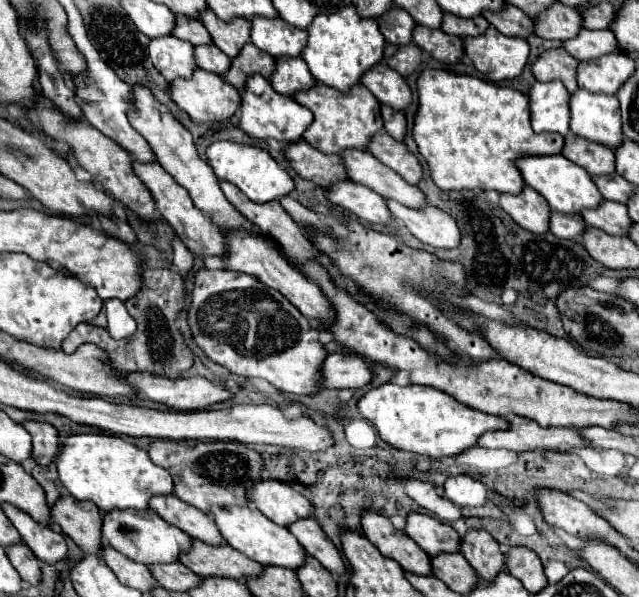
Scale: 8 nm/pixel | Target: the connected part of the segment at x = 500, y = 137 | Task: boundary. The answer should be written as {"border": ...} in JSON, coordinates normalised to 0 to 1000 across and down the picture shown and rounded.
{"border":[[[662,116],[656,132],[653,132],[653,159],[656,159],[656,179],[653,179],[653,189],[649,189],[649,199],[646,199],[646,233],[656,246],[656,256],[662,260],[668,280],[671,280],[671,293],[678,300],[678,307],[687,313],[687,317],[775,317],[781,323],[800,323],[800,327],[809,327],[815,323],[818,317],[818,300],[815,300],[815,290],[809,286],[806,280],[806,266],[809,263],[818,263],[818,260],[869,260],[869,256],[878,256],[878,246],[881,246],[881,229],[875,223],[837,223],[831,216],[831,203],[828,203],[828,179],[825,179],[825,162],[818,156],[812,156],[809,149],[800,149],[800,146],[787,146],[787,142],[778,142],[778,139],[768,139],[768,136],[759,136],[759,132],[750,132],[750,129],[740,129],[740,126],[721,126],[721,122],[709,122],[703,116]]]}

